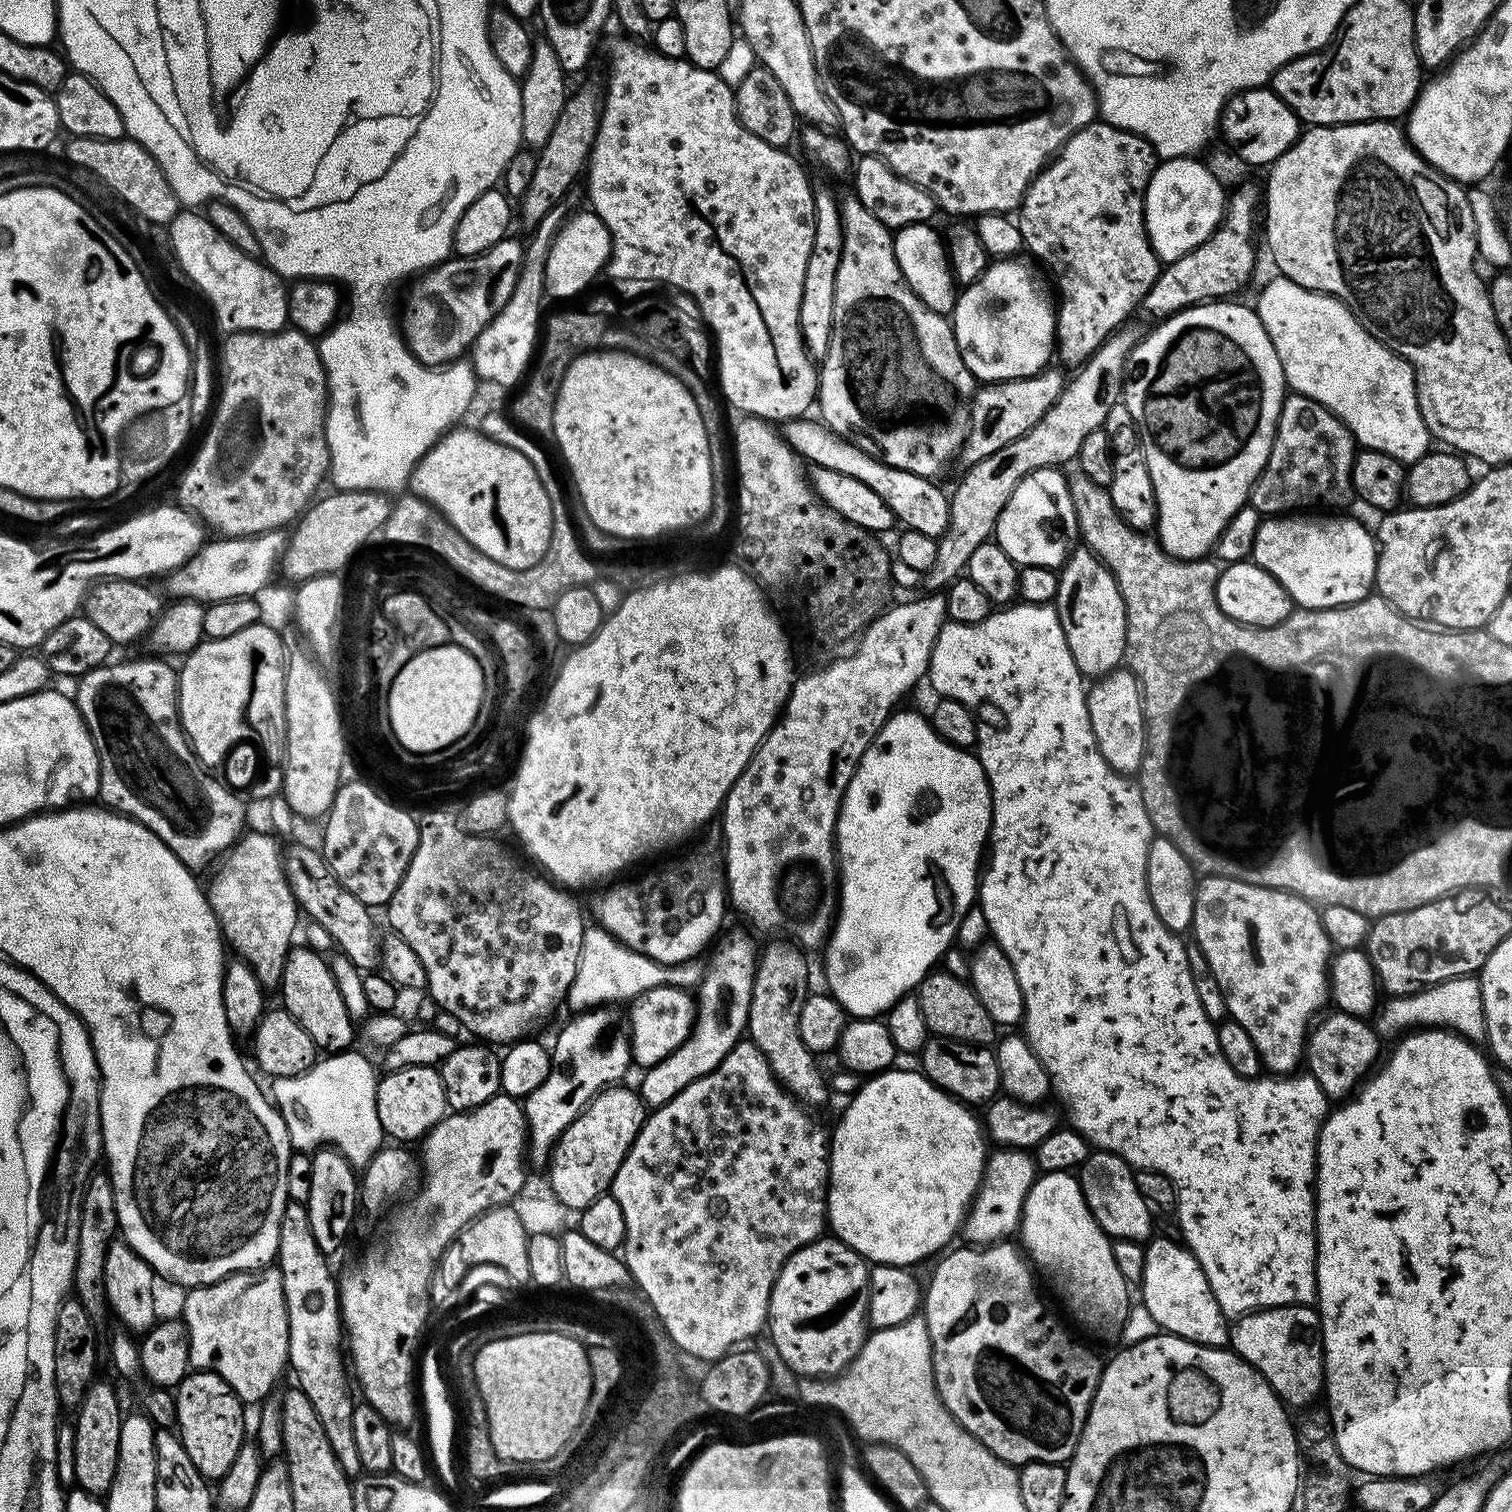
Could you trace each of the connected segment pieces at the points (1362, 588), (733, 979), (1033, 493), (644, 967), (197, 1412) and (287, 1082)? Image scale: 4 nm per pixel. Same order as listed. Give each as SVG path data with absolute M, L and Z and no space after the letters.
M1281 514L1261 519L1250 559L1270 573L1301 609L1357 604L1373 591L1378 545L1369 529L1344 515L1348 514Z
M732 932L729 936L721 935L715 945L716 953L712 956L712 961L708 964L708 977L700 984L700 1000L696 1004L696 1022L692 1025L692 1032L686 1042L678 1050L674 1050L662 1062L658 1062L654 1067L647 1069L643 1073L644 1081L638 1085L641 1100L649 1109L655 1110L670 1102L690 1082L710 1074L730 1054L734 1045L741 1043L748 1026L748 1003L753 993L753 978L756 973L758 963L758 946L756 948L753 940L744 932Z
M1059 467L1040 468L1035 472L1028 473L1018 482L1014 494L1006 502L1002 514L996 523L994 533L995 543L1000 545L1002 550L1006 550L1008 557L1018 566L1029 568L1030 566L1042 566L1059 570L1063 568L1068 560L1070 549L1073 547L1072 535L1077 535L1076 511L1072 495L1068 489L1068 476Z
M588 926L582 938L582 954L578 962L578 970L574 974L574 982L566 997L566 1004L573 1008L573 1013L584 1014L593 1008L607 1005L609 1002L630 1002L638 994L651 988L670 985L672 988L689 987L684 975L690 970L688 964L659 964L648 956L630 950L620 944L613 936L609 936L599 926Z
M189 1371L175 1389L178 1439L193 1466L209 1482L219 1482L234 1466L238 1450L246 1442L242 1401L217 1372Z
M357 1050L333 1053L328 1057L316 1061L310 1071L300 1076L279 1076L272 1081L270 1094L274 1106L279 1110L288 1138L294 1148L300 1147L303 1151L321 1147L324 1142L330 1142L337 1151L343 1153L353 1169L362 1170L380 1151L383 1142L383 1128L378 1121L377 1086L378 1075L371 1062Z

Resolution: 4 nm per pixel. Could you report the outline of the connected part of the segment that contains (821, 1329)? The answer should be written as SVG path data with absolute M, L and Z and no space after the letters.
M821 1238L800 1248L782 1266L770 1294L766 1332L775 1355L778 1354L792 1372L804 1378L832 1378L843 1373L856 1359L866 1339L869 1275L870 1268L864 1257L835 1238Z

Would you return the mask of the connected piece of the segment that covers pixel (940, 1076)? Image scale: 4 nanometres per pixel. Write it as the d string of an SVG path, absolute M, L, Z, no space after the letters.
M933 1035L920 1049L918 1059L923 1075L927 1076L937 1088L959 1100L961 1104L984 1106L995 1100L1001 1091L998 1062L991 1047L964 1044L960 1040Z

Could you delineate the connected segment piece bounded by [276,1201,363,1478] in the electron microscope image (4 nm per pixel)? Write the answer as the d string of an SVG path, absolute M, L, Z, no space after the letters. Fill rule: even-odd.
M289 1201L281 1222L276 1259L276 1266L283 1276L283 1294L286 1295L288 1364L298 1373L297 1385L310 1398L339 1464L350 1478L354 1478L363 1471L351 1425L355 1403L350 1396L336 1346L338 1336L342 1334L339 1289L326 1260L314 1242L307 1207L301 1201Z

